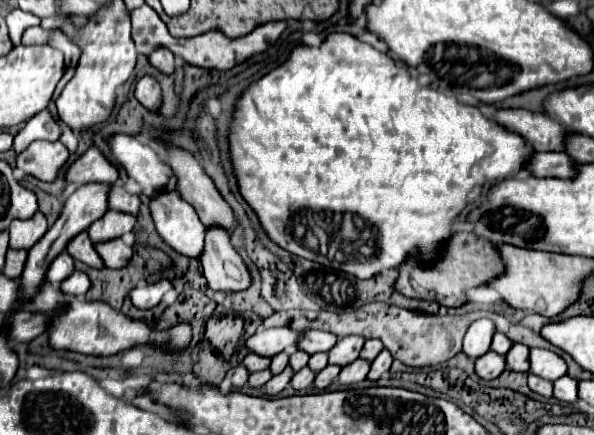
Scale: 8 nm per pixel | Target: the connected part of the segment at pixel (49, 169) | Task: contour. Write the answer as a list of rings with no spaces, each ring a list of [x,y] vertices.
[[[33,142],[27,150],[17,154],[17,168],[41,182],[55,182],[67,160],[69,150],[61,142]]]

